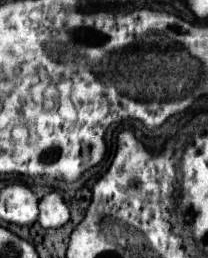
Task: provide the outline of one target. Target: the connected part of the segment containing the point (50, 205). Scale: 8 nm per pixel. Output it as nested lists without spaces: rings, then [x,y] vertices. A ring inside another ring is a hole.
[[[50,191],[44,195],[44,199],[40,201],[40,215],[38,215],[38,223],[44,229],[58,229],[64,227],[70,221],[70,211],[66,207],[66,203],[62,201],[60,193]]]

